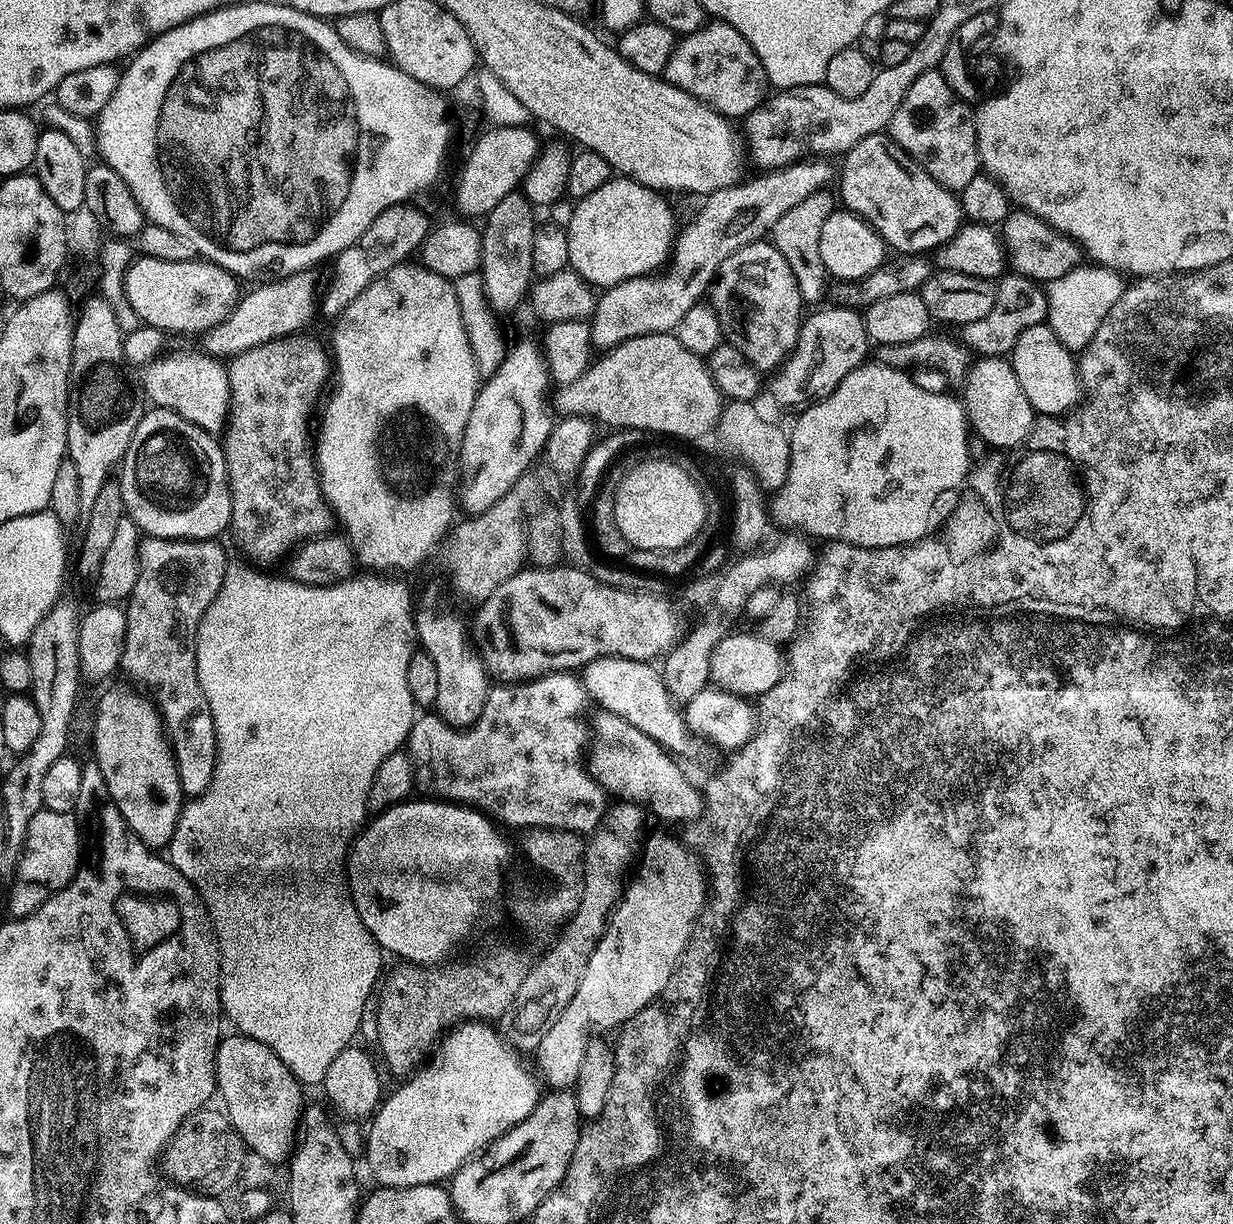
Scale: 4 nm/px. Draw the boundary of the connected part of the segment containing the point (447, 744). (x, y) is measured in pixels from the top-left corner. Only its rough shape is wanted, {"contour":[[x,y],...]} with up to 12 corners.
{"contour":[[571,671],[417,715],[415,791],[519,830],[595,833]]}

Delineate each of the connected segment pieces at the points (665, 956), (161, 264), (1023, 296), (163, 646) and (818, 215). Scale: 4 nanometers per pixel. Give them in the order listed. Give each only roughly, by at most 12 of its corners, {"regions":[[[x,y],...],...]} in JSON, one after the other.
{"regions":[[[647,837],[574,998],[536,1047],[575,1085],[590,1026],[670,982],[706,903],[701,861]],[[140,256],[125,298],[147,327],[209,332],[237,277],[211,260]],[[999,277],[986,318],[959,329],[977,357],[1007,357],[1030,326],[1048,319],[1044,288]],[[145,535],[120,668],[160,709],[188,798],[216,761],[196,631],[230,562]],[[821,190],[774,222],[801,301],[824,296],[822,225],[838,200]]]}

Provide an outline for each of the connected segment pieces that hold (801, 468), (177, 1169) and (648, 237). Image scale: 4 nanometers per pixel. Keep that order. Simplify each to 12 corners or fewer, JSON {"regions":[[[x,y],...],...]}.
{"regions":[[[865,362],[790,428],[770,519],[929,535],[965,483],[964,406]],[[205,1106],[162,1149],[163,1175],[223,1197],[246,1145],[223,1111]],[[617,175],[572,205],[571,271],[597,289],[653,275],[678,223]]]}

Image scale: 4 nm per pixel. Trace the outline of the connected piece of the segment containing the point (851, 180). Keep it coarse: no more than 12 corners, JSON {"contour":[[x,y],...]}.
{"contour":[[887,134],[843,153],[838,200],[896,254],[962,227],[943,188]]}

